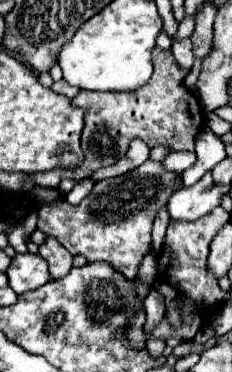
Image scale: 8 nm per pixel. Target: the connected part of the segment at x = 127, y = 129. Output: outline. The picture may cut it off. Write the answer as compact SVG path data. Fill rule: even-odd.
M154 51L154 73L150 81L134 93L98 93L80 91L72 105L84 111L82 151L84 161L74 169L52 169L28 175L38 187L56 189L62 179L88 179L96 169L108 167L124 157L130 141L140 137L148 147L168 145L172 151L194 151L194 139L202 129L202 107L194 93L182 87L188 71L182 71L170 51ZM76 101L76 103L74 103Z

